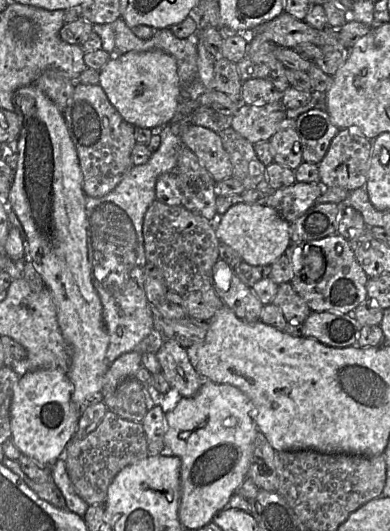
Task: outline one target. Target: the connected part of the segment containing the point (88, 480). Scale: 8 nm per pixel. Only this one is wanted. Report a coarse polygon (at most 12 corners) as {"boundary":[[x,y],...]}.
{"boundary":[[109,410],[62,458],[79,496],[104,505],[149,455],[141,422]]}

